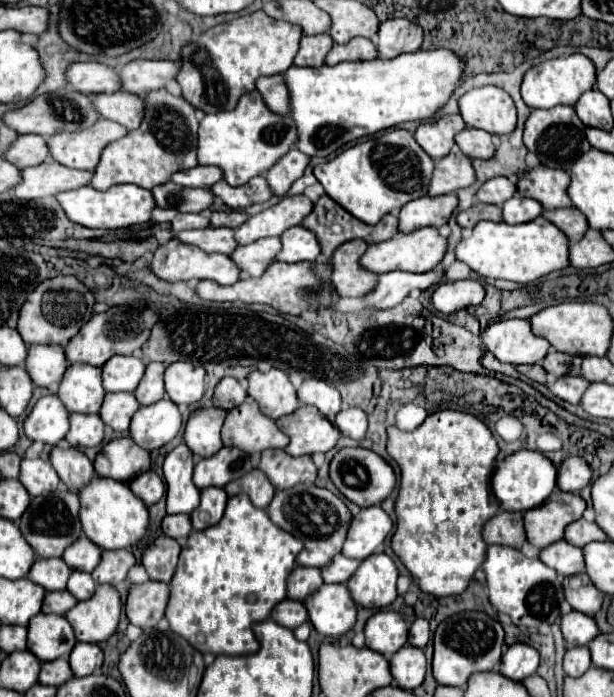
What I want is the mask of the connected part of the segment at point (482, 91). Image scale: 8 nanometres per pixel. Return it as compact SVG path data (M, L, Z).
M479 87L459 99L461 117L467 127L483 129L491 135L507 135L517 127L513 99L499 87Z

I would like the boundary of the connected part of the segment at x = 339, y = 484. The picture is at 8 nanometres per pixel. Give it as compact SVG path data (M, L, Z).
M345 447L335 453L329 465L329 477L335 483L335 487L355 505L359 507L371 507L381 505L383 499L389 497L389 493L395 489L395 473L391 465L379 457L375 451L363 449L363 447Z

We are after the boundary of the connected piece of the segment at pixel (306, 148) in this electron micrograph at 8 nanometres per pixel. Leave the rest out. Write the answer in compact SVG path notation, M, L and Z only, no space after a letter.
M449 49L415 51L395 59L373 59L373 61L345 61L337 65L321 67L295 67L285 71L287 87L291 93L291 113L299 129L299 151L309 157L329 157L349 141L373 135L377 131L395 127L405 121L431 121L439 109L445 107L455 87L461 83L465 71L465 59Z

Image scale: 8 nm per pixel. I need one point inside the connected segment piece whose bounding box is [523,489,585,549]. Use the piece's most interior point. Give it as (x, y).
(544, 525)

